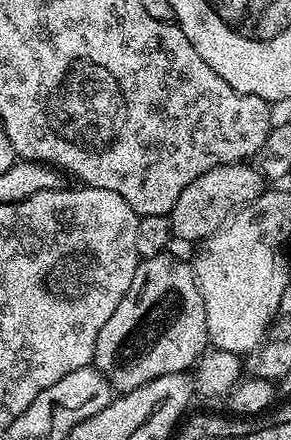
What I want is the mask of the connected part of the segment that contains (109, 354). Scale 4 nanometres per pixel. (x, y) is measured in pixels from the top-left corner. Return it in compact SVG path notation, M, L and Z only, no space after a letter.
M171 254L140 258L133 273L133 282L129 284L129 293L121 297L121 305L113 309L113 317L109 317L101 333L97 333L93 366L109 380L116 392L135 391L141 385L169 373L190 372L208 350L205 301L195 280L192 264L182 263Z

